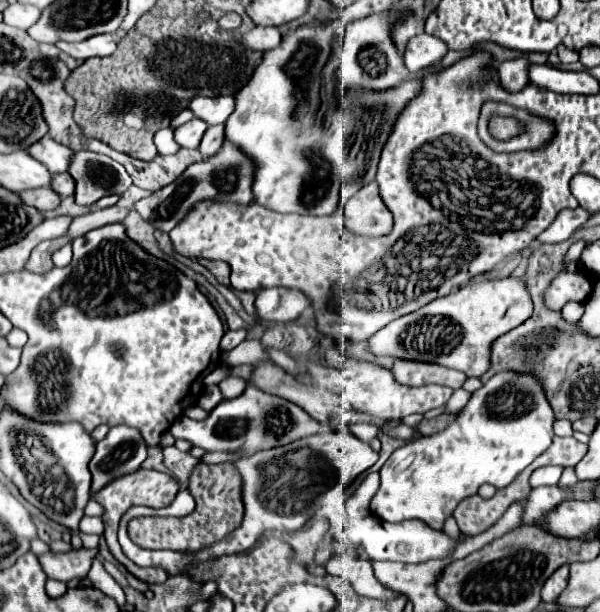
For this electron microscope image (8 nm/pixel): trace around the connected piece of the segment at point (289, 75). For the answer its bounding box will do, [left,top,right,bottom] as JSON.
[226,23,340,215]

